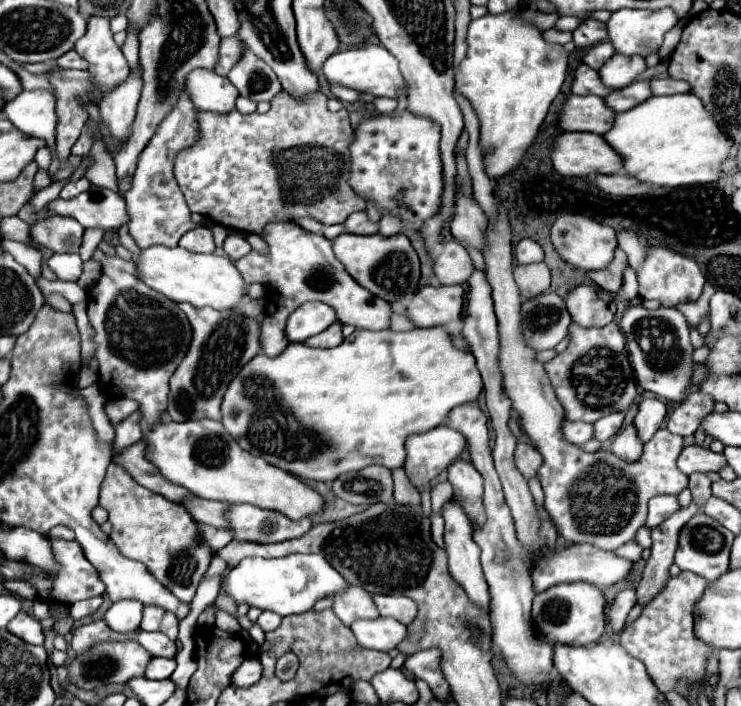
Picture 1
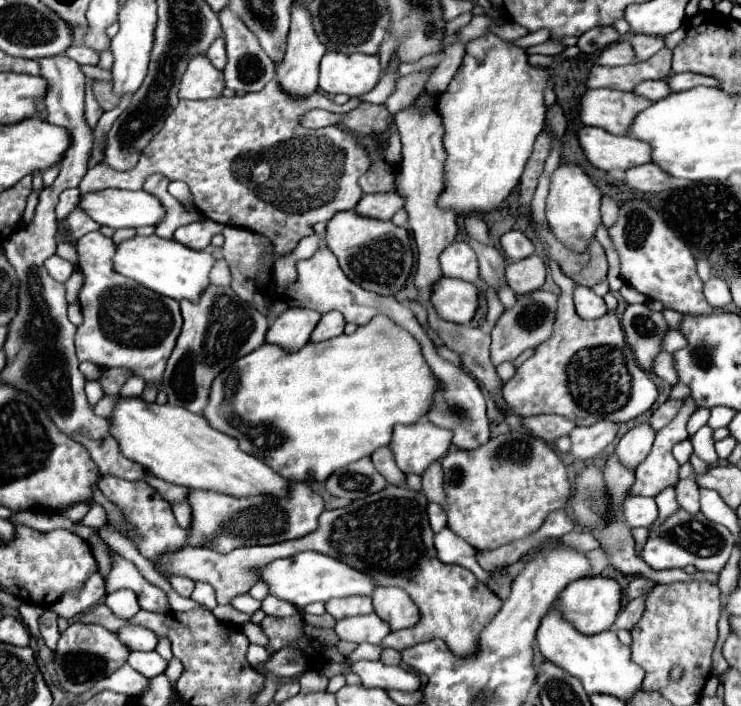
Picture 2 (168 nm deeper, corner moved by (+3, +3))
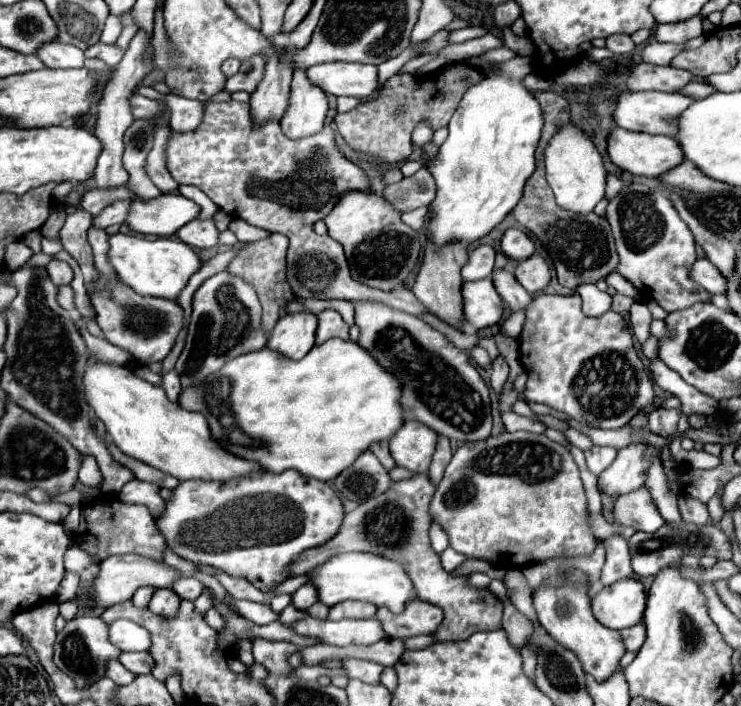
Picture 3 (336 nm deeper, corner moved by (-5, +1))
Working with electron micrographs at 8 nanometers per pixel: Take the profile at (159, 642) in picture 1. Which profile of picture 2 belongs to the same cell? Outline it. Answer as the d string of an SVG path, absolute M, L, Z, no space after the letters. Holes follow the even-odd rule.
M127 625L119 629L117 635L131 651L155 651L159 643L159 639L155 637L155 633L151 633L151 629L143 629L137 625Z

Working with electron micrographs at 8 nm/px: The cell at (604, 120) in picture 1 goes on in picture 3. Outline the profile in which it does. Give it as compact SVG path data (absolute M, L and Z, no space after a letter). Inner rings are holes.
M639 91L623 93L617 103L615 123L629 131L653 135L677 135L675 117L681 115L695 99L681 93Z

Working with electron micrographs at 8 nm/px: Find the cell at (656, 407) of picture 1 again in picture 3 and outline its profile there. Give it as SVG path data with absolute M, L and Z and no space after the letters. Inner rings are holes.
M627 445L619 449L613 465L599 475L599 491L617 499L619 495L627 495L643 487L649 469L649 461L643 457L643 451L643 445Z

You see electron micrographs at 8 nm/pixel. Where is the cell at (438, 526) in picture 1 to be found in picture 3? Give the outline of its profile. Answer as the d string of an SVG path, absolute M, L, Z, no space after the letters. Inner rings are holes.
M447 547L447 549L441 553L441 563L443 563L443 567L445 567L447 571L457 569L463 561L465 561L465 557L463 557L461 553L457 553L455 549L451 549L451 547Z

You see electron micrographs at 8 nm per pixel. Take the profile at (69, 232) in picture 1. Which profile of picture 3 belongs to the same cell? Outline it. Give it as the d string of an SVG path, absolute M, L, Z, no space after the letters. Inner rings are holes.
M121 199L121 201L111 203L109 207L105 207L105 209L101 211L101 215L97 215L97 217L93 219L93 225L103 227L103 229L109 227L109 225L113 225L113 223L121 225L121 223L127 219L129 205L131 205L131 199Z

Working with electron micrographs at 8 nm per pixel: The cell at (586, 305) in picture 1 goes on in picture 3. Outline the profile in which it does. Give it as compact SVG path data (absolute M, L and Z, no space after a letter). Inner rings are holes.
M579 285L577 293L583 299L583 313L589 317L599 317L611 309L611 297L599 291L595 285Z

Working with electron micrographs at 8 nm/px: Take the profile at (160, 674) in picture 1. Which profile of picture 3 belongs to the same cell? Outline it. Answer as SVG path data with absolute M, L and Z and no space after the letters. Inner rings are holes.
M121 653L119 661L135 675L143 675L143 673L151 673L153 669L153 659L149 653Z

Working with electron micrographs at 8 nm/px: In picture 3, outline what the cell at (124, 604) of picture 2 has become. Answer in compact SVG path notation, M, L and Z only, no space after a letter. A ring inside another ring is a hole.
M141 587L141 589L137 589L135 595L133 595L133 603L135 603L137 607L147 607L147 603L149 603L151 597L153 597L153 593L155 593L155 587Z

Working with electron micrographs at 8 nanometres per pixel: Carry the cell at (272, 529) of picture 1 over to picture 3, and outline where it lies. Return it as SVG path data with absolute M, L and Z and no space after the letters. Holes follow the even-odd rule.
M259 471L247 479L231 479L227 483L207 481L181 481L173 489L171 499L165 501L165 513L155 519L159 533L165 537L167 547L191 563L217 567L219 571L251 581L263 593L273 591L283 583L289 573L285 571L303 551L319 547L337 535L343 523L343 503L337 493L319 479L299 475L297 471L283 471L279 475Z

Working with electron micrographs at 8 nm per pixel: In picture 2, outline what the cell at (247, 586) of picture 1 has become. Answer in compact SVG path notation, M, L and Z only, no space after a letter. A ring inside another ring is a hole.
M303 551L303 553L297 553L297 555L287 557L287 559L277 559L277 561L271 561L269 565L265 565L265 567L257 567L253 571L257 573L259 581L267 583L269 595L279 597L281 601L287 601L287 603L291 603L299 609L303 609L303 607L307 607L309 603L315 603L315 601L325 603L333 597L371 595L373 589L375 589L373 581L365 573L361 573L361 571L357 571L357 569L337 561L337 559L315 553L315 551Z

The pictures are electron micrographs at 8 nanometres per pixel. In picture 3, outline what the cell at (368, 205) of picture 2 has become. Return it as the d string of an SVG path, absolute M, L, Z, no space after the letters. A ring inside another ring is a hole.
M421 167L415 175L403 177L399 183L387 185L383 197L387 201L391 201L395 209L405 213L405 211L429 205L433 201L435 181L433 181L431 173L425 167Z

